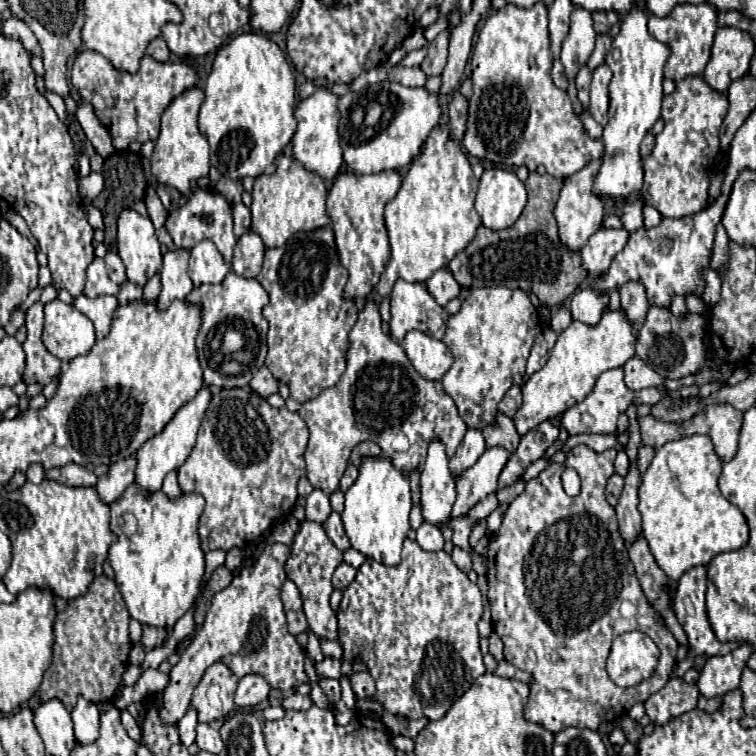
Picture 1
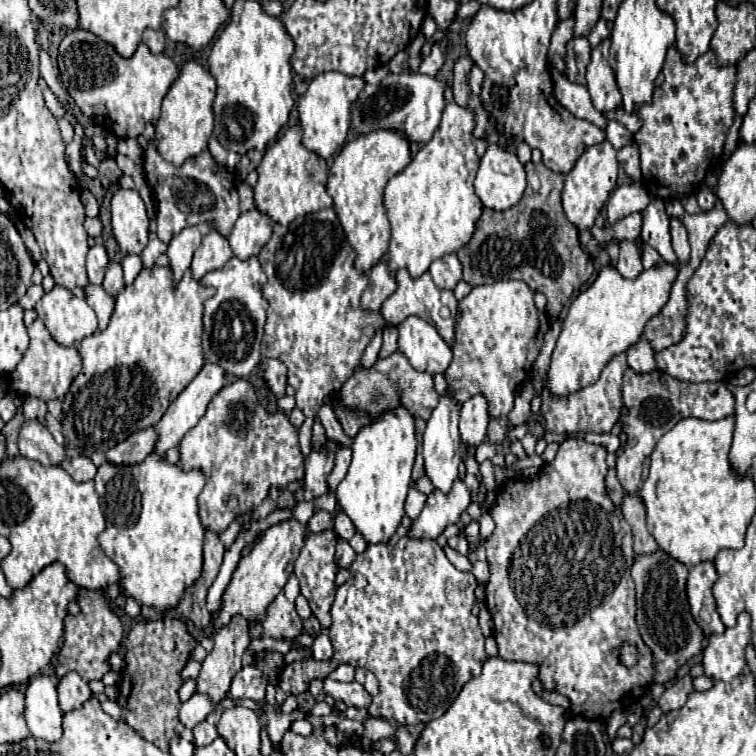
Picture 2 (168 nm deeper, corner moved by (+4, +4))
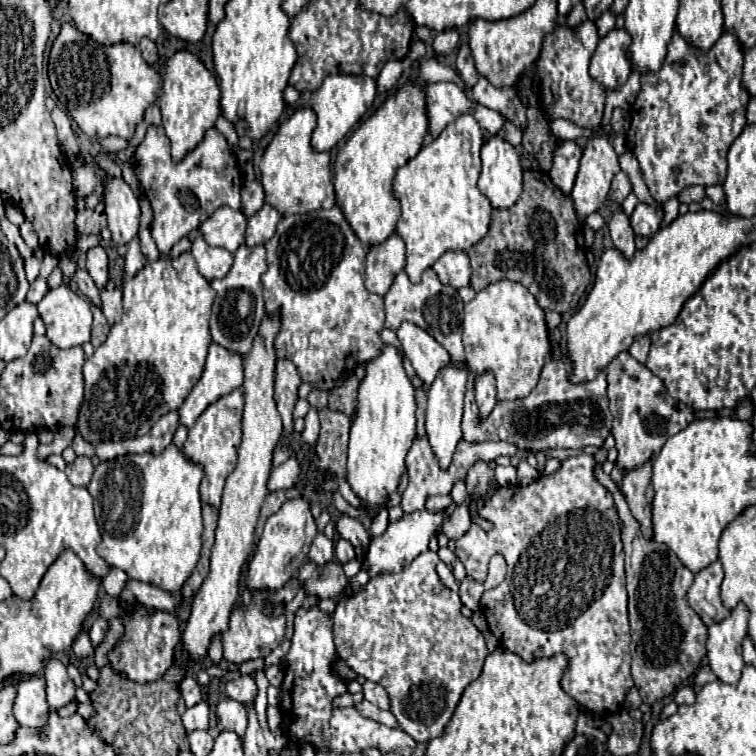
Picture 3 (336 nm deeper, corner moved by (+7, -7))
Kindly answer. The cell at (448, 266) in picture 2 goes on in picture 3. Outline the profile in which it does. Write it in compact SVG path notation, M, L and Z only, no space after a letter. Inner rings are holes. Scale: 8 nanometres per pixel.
M447 252L443 254L435 264L433 270L437 272L437 278L441 284L451 288L463 288L469 286L471 266L465 252Z

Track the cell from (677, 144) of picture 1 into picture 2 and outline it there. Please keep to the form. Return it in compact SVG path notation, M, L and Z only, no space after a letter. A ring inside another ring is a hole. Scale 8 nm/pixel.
M672 45L666 53L662 73L666 77L664 83L654 89L652 101L638 109L640 129L634 133L634 143L640 149L646 189L660 199L680 199L702 185L712 159L724 153L724 139L736 117L732 107L736 67L720 67L712 49L694 63L684 63Z

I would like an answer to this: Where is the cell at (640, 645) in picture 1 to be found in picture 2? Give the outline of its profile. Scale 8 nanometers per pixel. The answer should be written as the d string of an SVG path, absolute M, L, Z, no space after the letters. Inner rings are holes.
M622 645L620 649L618 649L618 655L620 655L620 661L624 663L624 665L634 665L636 663L636 649L632 647L632 645Z

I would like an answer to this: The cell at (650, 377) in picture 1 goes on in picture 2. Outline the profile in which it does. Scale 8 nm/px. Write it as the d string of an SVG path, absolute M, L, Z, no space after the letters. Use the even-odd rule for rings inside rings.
M640 337L638 343L634 343L628 351L628 365L632 365L632 369L636 369L636 373L648 373L648 369L656 369L656 359L654 359L654 351L648 343L648 339Z

